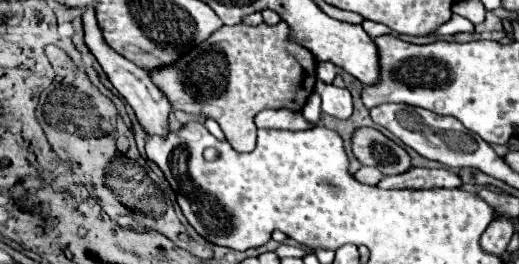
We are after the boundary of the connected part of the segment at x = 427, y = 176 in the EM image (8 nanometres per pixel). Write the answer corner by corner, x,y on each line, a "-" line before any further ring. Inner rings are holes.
412,167
406,173
382,177
380,189
438,189
438,187
460,187
462,181
448,169
418,169

